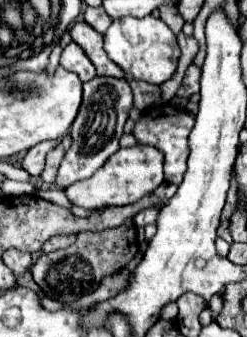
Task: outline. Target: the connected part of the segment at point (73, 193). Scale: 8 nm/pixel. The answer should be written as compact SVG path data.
M135 145L135 147L119 149L99 171L95 171L95 175L83 181L75 181L65 189L65 193L73 205L93 211L93 209L103 209L113 205L131 205L141 197L153 193L163 181L165 181L163 153L149 145Z

